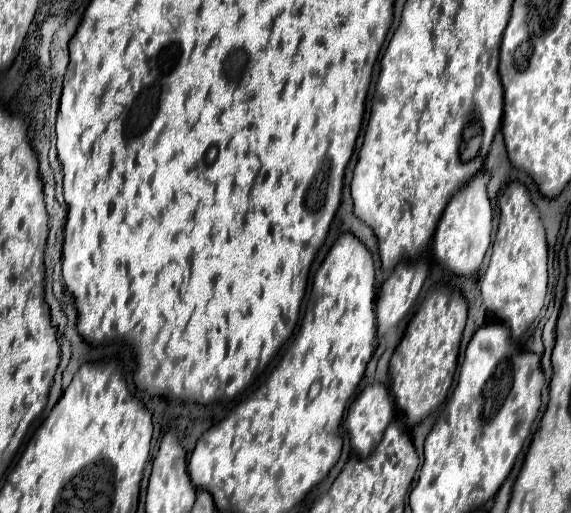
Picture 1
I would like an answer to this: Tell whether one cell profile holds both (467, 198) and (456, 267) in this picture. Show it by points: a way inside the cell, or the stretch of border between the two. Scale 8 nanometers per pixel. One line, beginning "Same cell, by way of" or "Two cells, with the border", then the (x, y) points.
Same cell, by way of (455, 263)

